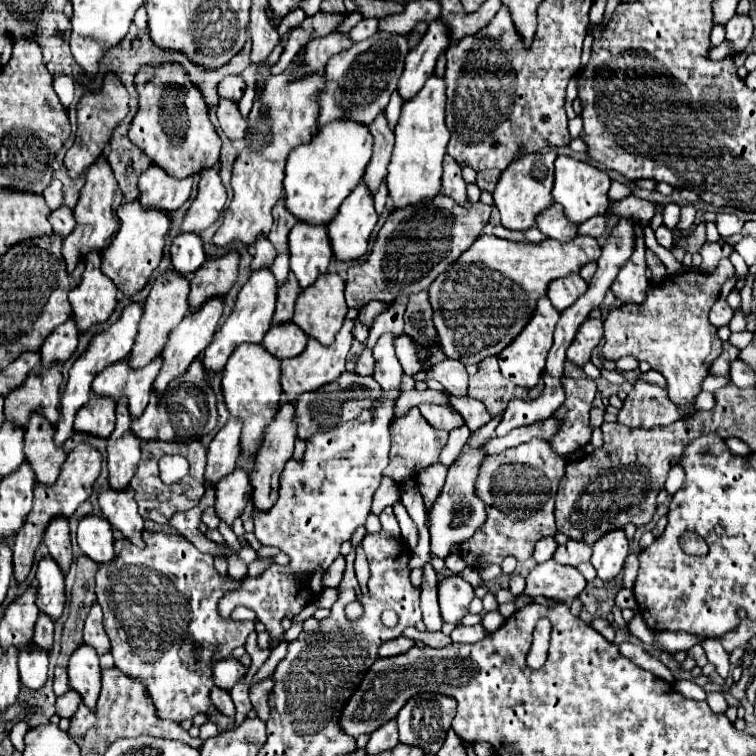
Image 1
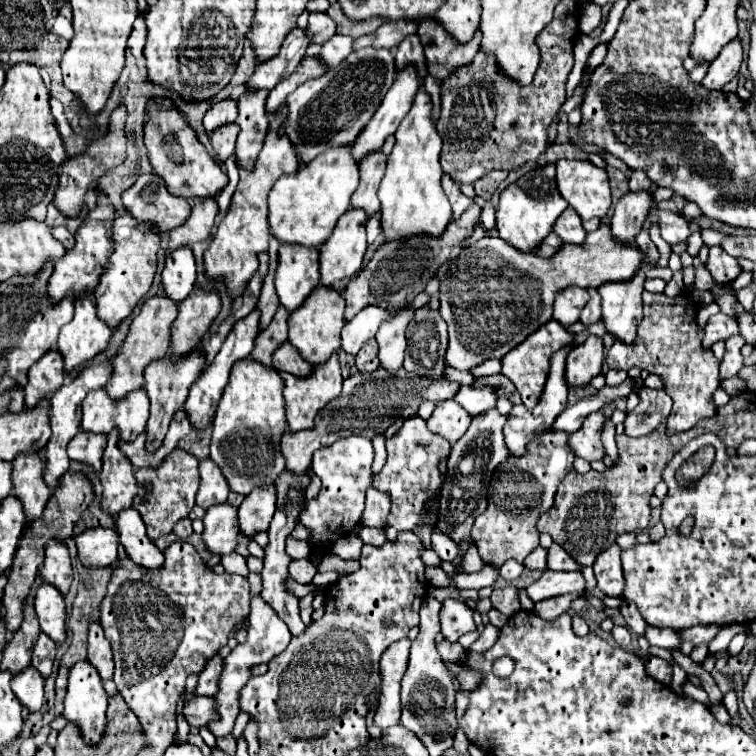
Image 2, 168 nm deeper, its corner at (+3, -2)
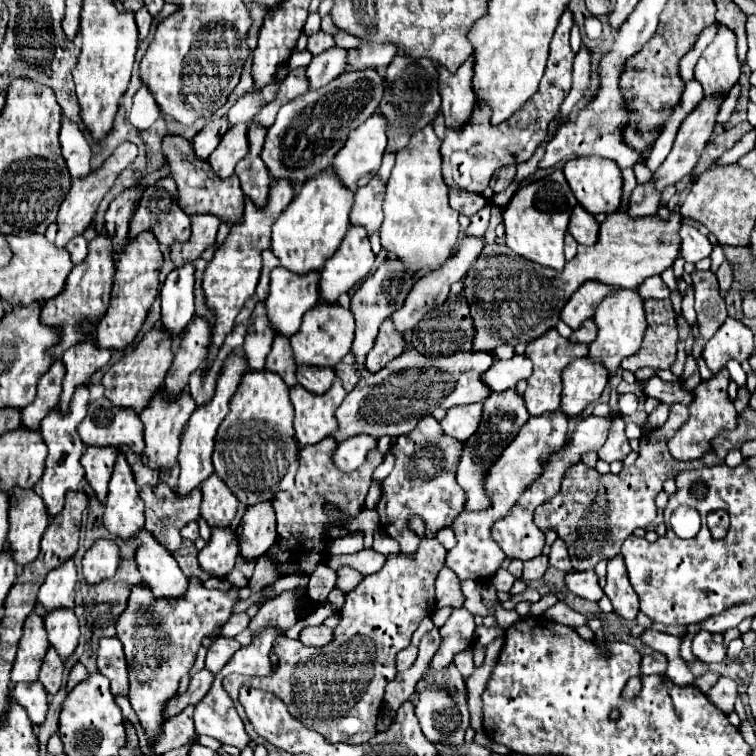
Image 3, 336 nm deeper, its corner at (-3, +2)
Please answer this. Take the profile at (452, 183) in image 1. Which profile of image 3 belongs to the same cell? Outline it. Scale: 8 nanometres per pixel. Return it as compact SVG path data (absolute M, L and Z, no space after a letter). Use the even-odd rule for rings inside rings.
M450 190L450 206L464 216L476 214L486 204L488 204L488 200L484 196L470 194L470 192L464 192L464 190Z

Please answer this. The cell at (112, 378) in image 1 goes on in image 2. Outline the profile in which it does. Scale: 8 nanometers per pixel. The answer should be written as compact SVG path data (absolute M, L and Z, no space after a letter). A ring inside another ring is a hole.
M104 388L90 390L82 402L82 428L88 432L108 434L110 426L116 426L122 440L134 440L146 426L148 406L146 390L134 390L134 394L122 398L122 402L114 402Z

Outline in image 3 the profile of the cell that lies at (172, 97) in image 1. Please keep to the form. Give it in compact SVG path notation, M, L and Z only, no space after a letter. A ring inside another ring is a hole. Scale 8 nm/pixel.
M166 136L162 142L162 148L164 148L164 156L166 156L170 170L172 170L172 178L178 184L178 206L188 216L212 214L212 216L220 218L222 222L226 222L228 226L234 226L236 222L240 222L246 198L244 198L244 194L240 190L240 182L234 174L228 180L220 180L208 162L202 162L194 156L192 144L184 138Z

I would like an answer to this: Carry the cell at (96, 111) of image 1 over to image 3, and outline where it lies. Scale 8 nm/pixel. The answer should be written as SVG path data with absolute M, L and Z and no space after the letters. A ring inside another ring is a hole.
M124 142L124 144L120 144L118 148L116 148L116 152L104 162L104 166L102 168L98 168L96 172L90 172L86 178L82 178L82 180L74 180L72 182L72 188L70 188L70 192L66 194L66 200L62 202L62 206L60 206L60 212L58 212L58 236L56 236L56 246L58 248L64 248L66 244L68 244L68 240L72 240L74 236L78 236L78 234L82 234L90 224L92 224L92 220L94 220L94 214L96 214L96 210L98 210L98 204L102 202L102 198L106 196L106 192L114 186L114 180L118 178L118 174L134 160L138 156L138 148L136 148L136 144L132 144L132 142Z

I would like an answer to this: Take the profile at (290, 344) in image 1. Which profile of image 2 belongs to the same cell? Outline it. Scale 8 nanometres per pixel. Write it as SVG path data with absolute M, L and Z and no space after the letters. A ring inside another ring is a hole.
M284 342L276 352L274 352L274 358L272 358L272 366L276 370L284 370L284 372L290 372L294 376L306 376L310 374L312 366L298 354L298 350L294 350L290 346L290 342Z

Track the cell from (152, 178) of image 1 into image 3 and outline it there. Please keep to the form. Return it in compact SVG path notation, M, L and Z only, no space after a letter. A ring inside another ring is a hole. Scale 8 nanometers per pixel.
M164 178L144 190L144 196L130 222L130 236L136 238L144 230L152 232L156 236L156 240L164 246L172 246L174 242L186 242L190 238L190 218L178 206L178 190L176 190L176 182L172 178Z

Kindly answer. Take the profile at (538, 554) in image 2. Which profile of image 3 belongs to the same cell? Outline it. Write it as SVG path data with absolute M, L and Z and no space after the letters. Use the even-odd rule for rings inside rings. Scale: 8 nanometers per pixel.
M536 556L532 560L524 562L524 572L522 572L522 580L540 580L544 576L548 568L548 556Z

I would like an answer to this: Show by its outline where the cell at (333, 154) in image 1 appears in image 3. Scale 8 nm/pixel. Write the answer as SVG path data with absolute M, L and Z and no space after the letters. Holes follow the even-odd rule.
M332 170L320 172L316 178L308 180L302 186L302 192L288 204L288 208L280 214L272 228L272 252L280 260L280 264L296 274L304 276L310 272L320 272L324 262L332 258L338 250L350 222L348 214L354 202L354 194L342 186Z

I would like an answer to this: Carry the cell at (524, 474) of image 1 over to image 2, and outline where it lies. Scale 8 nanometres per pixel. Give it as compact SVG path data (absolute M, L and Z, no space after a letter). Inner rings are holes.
M566 432L540 434L530 442L526 454L514 458L508 456L494 472L494 480L488 490L488 508L480 514L472 526L472 538L478 546L480 558L486 564L502 566L506 560L524 562L524 558L538 546L538 518L550 510L554 494L564 476L572 470L574 452L568 448Z

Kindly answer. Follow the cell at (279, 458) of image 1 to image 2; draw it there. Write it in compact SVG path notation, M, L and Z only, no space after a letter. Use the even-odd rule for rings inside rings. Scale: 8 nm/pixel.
M276 484L252 490L238 508L240 532L250 538L254 532L268 530L274 510L276 510Z

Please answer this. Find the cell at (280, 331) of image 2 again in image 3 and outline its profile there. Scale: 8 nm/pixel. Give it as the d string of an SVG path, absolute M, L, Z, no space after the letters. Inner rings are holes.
M284 336L274 338L272 352L268 354L268 360L266 360L266 370L278 374L288 386L298 384L296 382L296 364L292 358L292 348L290 348L288 338L284 338Z

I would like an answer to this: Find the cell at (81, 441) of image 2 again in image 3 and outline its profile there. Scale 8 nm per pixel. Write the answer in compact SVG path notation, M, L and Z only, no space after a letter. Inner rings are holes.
M88 446L84 456L80 458L84 466L84 474L88 484L92 486L98 502L106 502L108 494L108 482L116 464L116 450L114 448L94 448Z

